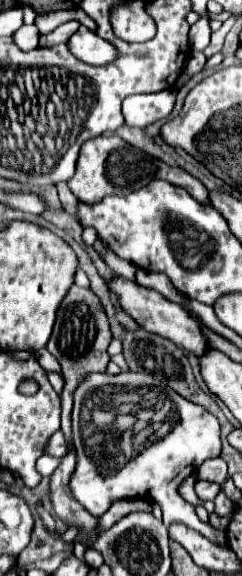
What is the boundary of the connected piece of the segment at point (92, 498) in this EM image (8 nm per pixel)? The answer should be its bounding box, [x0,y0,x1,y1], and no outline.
[70,371,226,545]

